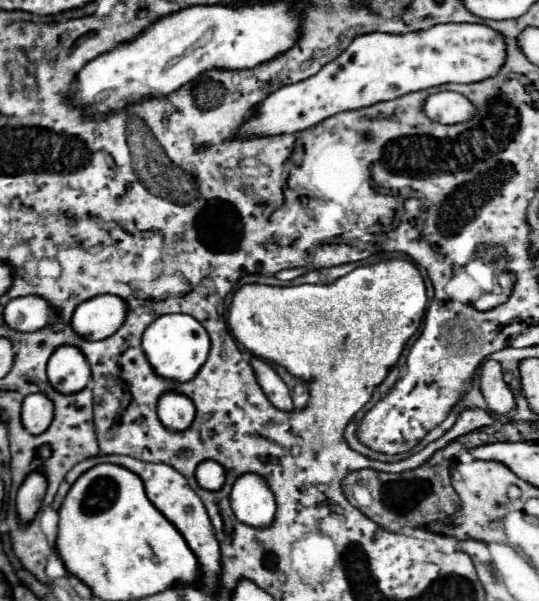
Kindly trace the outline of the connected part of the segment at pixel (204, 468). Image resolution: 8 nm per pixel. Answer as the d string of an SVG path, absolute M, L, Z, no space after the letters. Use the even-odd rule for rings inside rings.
M204 461L196 469L196 479L202 489L218 491L226 481L226 473L222 465L216 465L216 461Z

